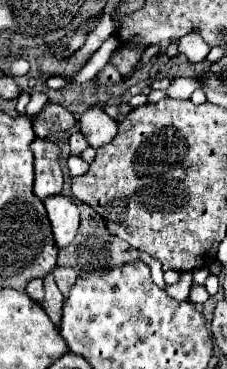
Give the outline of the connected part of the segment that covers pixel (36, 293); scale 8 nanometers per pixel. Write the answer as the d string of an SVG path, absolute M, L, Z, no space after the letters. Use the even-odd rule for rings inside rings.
M37 278L37 280L31 280L25 288L25 292L35 300L35 302L41 302L43 296L45 296L45 288L43 288L43 278Z

